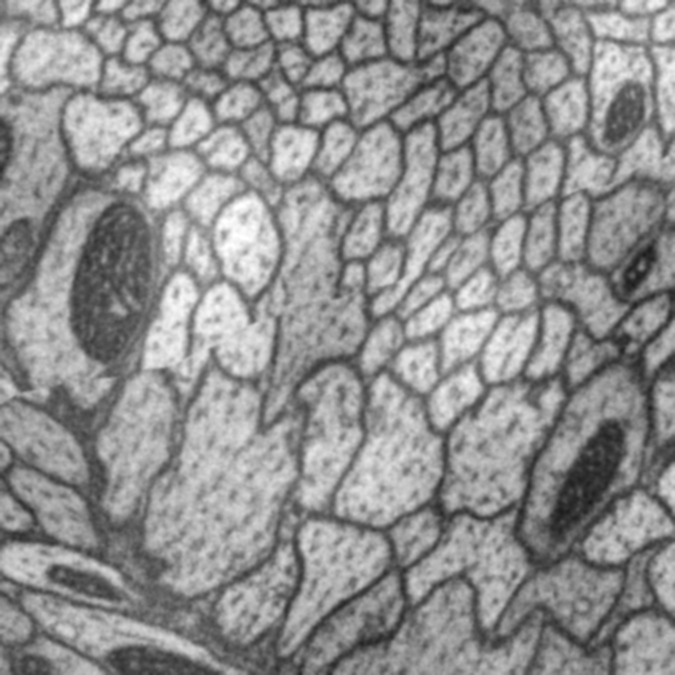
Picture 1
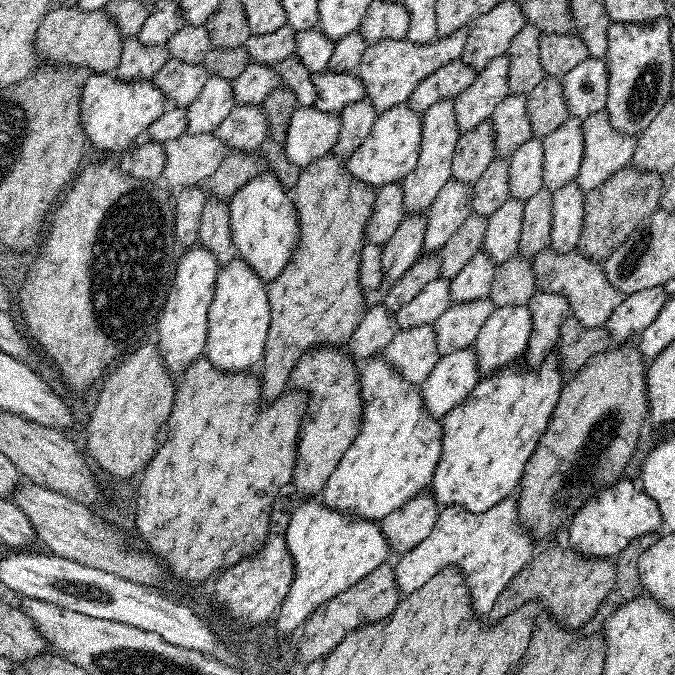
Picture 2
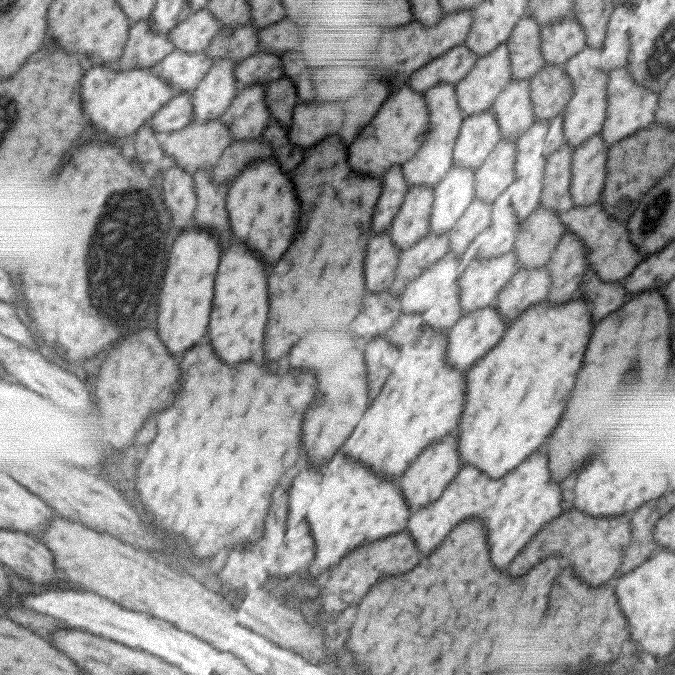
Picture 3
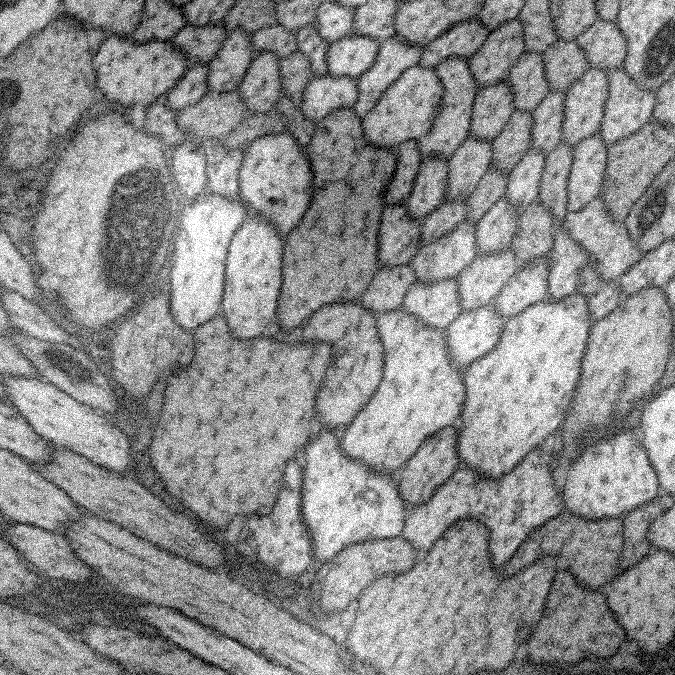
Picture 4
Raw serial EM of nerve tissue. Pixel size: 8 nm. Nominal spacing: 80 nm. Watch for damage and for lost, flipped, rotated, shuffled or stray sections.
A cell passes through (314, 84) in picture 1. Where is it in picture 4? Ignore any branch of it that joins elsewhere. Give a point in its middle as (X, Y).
(376, 20)

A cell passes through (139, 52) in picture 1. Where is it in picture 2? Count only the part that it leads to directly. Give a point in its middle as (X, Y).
(164, 21)

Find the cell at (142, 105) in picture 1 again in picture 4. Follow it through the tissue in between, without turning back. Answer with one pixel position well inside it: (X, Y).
(201, 45)

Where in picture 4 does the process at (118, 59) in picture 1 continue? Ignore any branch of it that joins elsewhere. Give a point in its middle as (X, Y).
(160, 21)

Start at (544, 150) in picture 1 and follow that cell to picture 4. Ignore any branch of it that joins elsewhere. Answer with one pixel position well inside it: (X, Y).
(584, 104)

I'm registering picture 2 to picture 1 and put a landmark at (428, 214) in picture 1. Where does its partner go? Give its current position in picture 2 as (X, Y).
(441, 210)

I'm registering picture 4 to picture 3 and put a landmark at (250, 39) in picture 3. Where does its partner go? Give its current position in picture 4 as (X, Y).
(259, 25)

